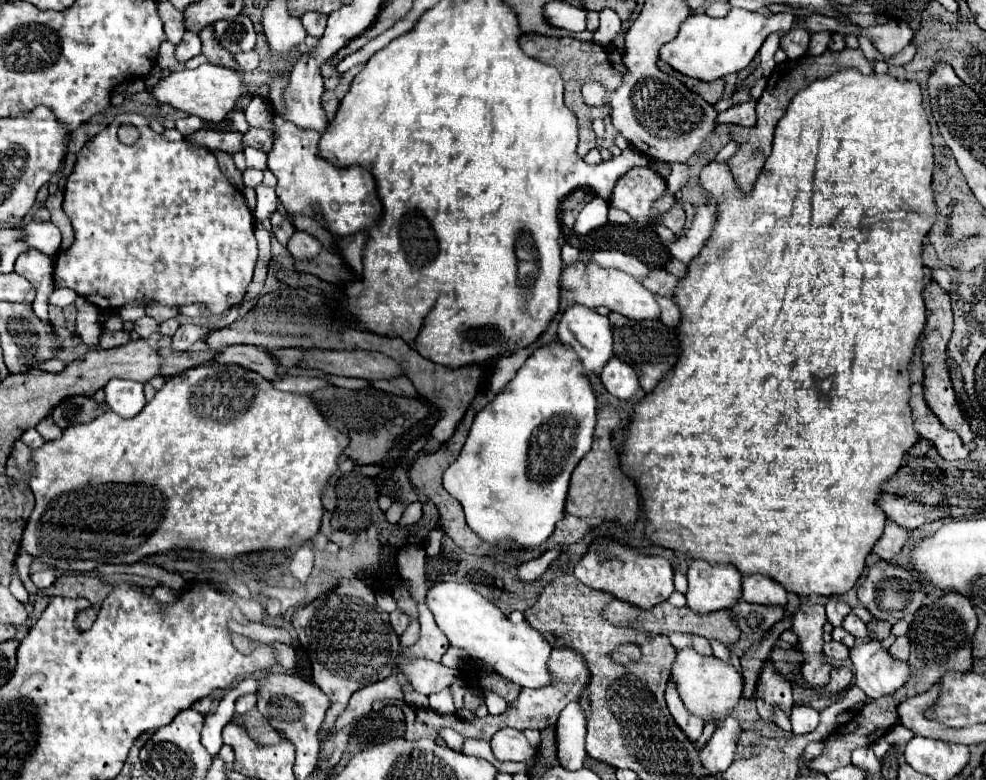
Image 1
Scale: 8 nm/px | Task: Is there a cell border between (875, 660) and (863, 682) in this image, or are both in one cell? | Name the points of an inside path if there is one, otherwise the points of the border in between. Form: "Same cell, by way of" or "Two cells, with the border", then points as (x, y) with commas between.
Same cell, by way of (865, 668)

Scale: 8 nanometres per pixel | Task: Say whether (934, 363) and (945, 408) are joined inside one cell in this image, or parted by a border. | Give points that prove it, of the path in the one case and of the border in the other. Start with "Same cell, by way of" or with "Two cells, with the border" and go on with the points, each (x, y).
Same cell, by way of (940, 406)

